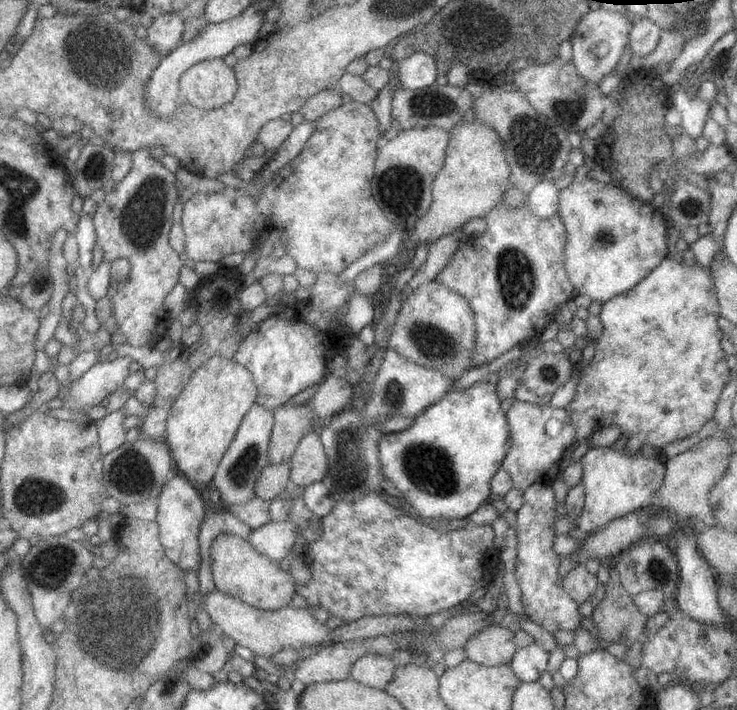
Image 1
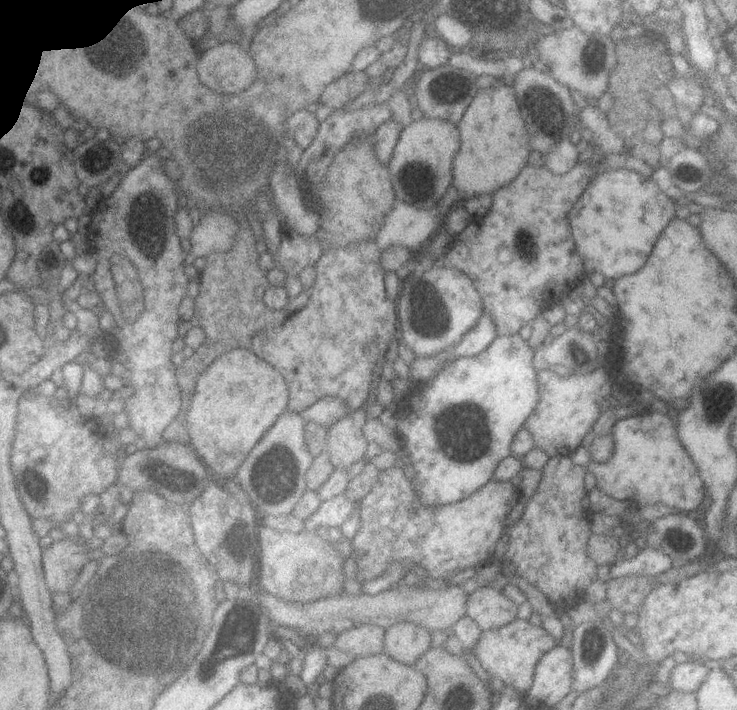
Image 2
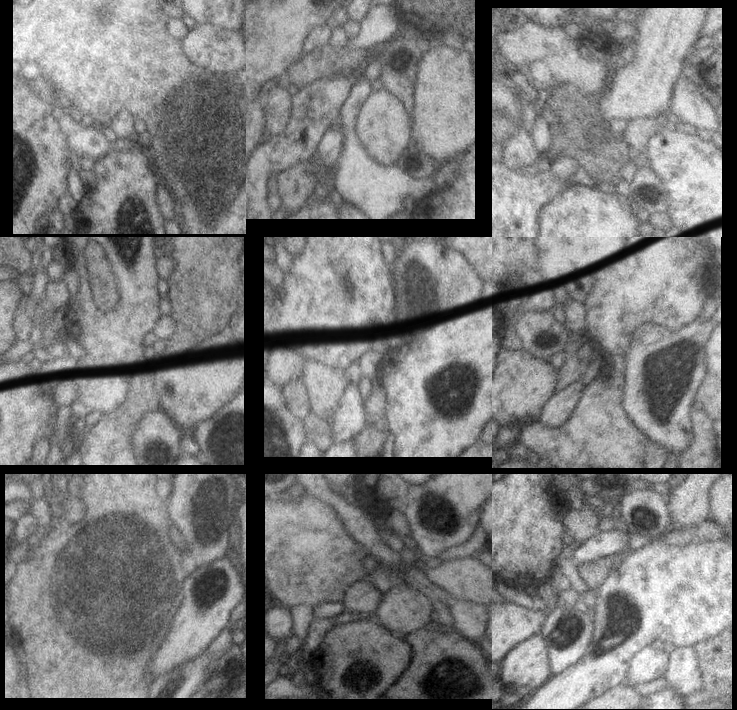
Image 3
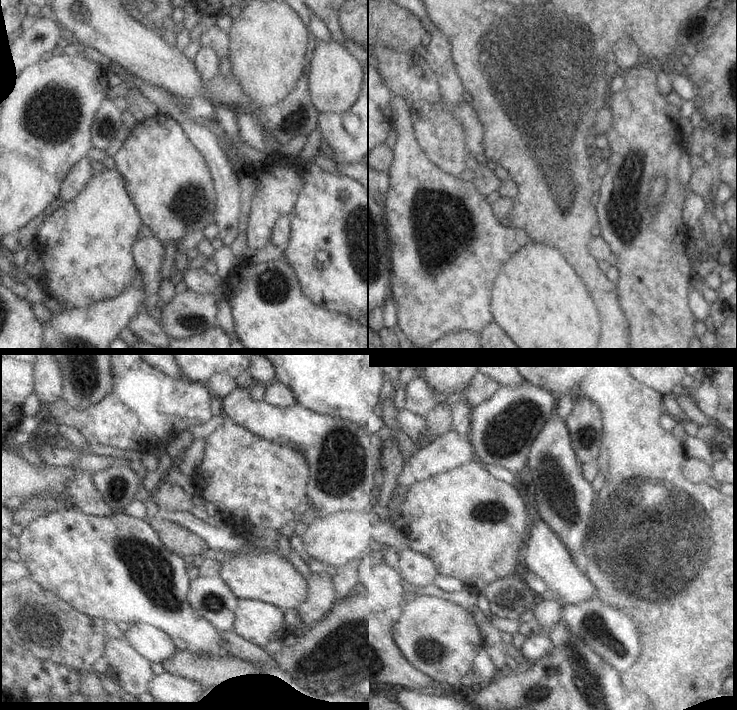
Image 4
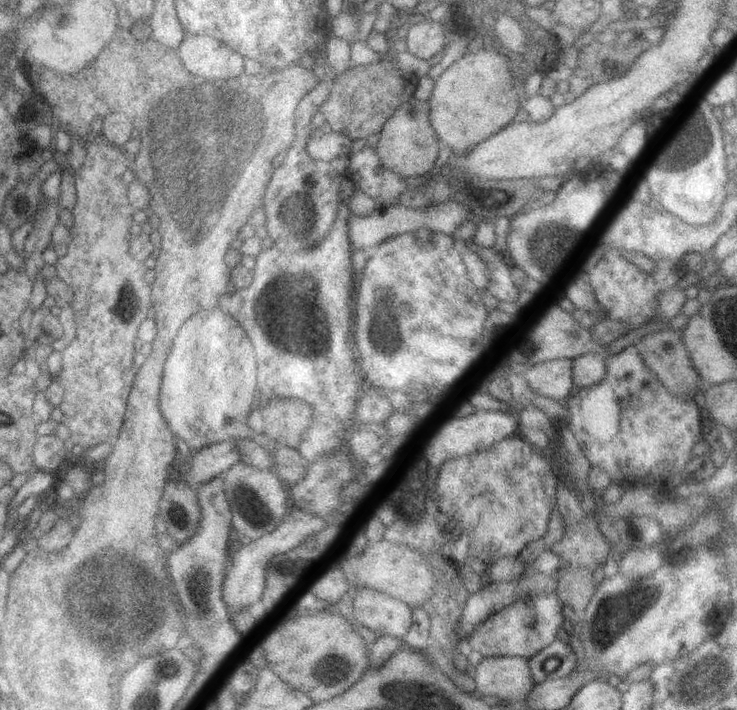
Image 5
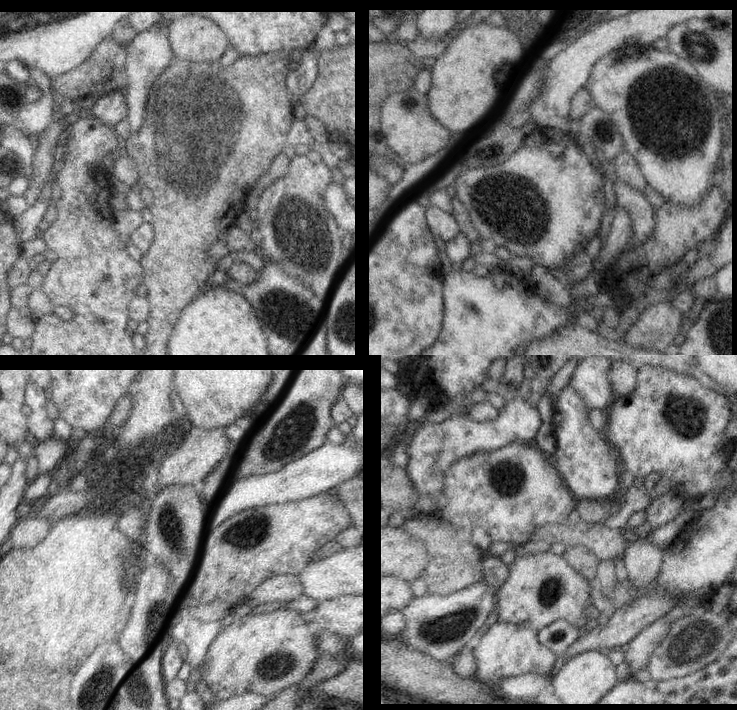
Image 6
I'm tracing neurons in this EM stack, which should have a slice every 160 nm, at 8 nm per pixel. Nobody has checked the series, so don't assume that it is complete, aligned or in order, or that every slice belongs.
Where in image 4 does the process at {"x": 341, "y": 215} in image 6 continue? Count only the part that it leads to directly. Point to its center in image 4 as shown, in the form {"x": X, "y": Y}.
{"x": 378, "y": 182}

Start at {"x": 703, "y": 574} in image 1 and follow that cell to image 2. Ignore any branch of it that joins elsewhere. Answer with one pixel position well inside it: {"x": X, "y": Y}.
{"x": 703, "y": 428}

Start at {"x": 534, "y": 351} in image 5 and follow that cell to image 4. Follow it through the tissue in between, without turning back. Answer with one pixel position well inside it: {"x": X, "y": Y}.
{"x": 188, "y": 315}

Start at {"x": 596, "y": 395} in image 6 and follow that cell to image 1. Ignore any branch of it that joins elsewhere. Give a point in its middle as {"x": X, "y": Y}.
{"x": 539, "y": 440}

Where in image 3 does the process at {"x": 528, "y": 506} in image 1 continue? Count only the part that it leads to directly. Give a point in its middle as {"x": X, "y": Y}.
{"x": 514, "y": 529}

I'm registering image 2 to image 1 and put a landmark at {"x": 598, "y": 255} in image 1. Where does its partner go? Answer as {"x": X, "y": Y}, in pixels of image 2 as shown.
{"x": 614, "y": 224}

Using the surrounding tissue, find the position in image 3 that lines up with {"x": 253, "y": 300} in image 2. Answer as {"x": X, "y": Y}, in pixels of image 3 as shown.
{"x": 233, "y": 290}

